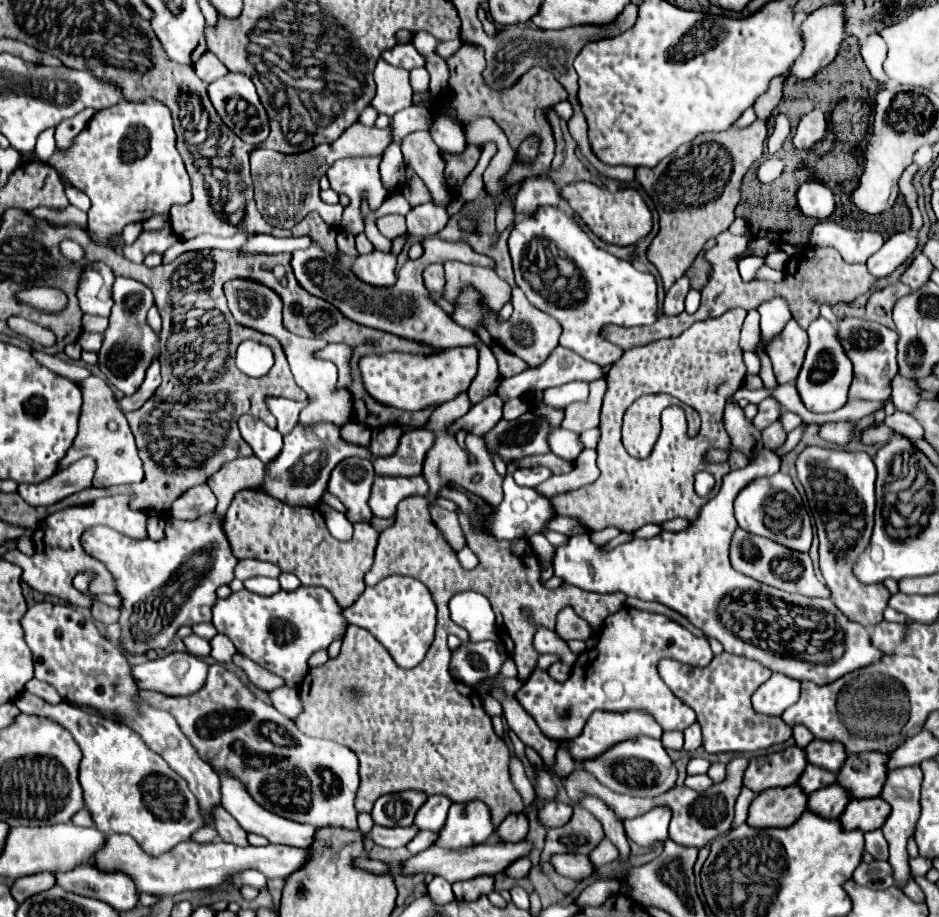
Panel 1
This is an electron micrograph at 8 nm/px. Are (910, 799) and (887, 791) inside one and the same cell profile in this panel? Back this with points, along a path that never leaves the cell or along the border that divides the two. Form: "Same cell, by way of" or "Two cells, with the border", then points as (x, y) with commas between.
Same cell, by way of (899, 793)

